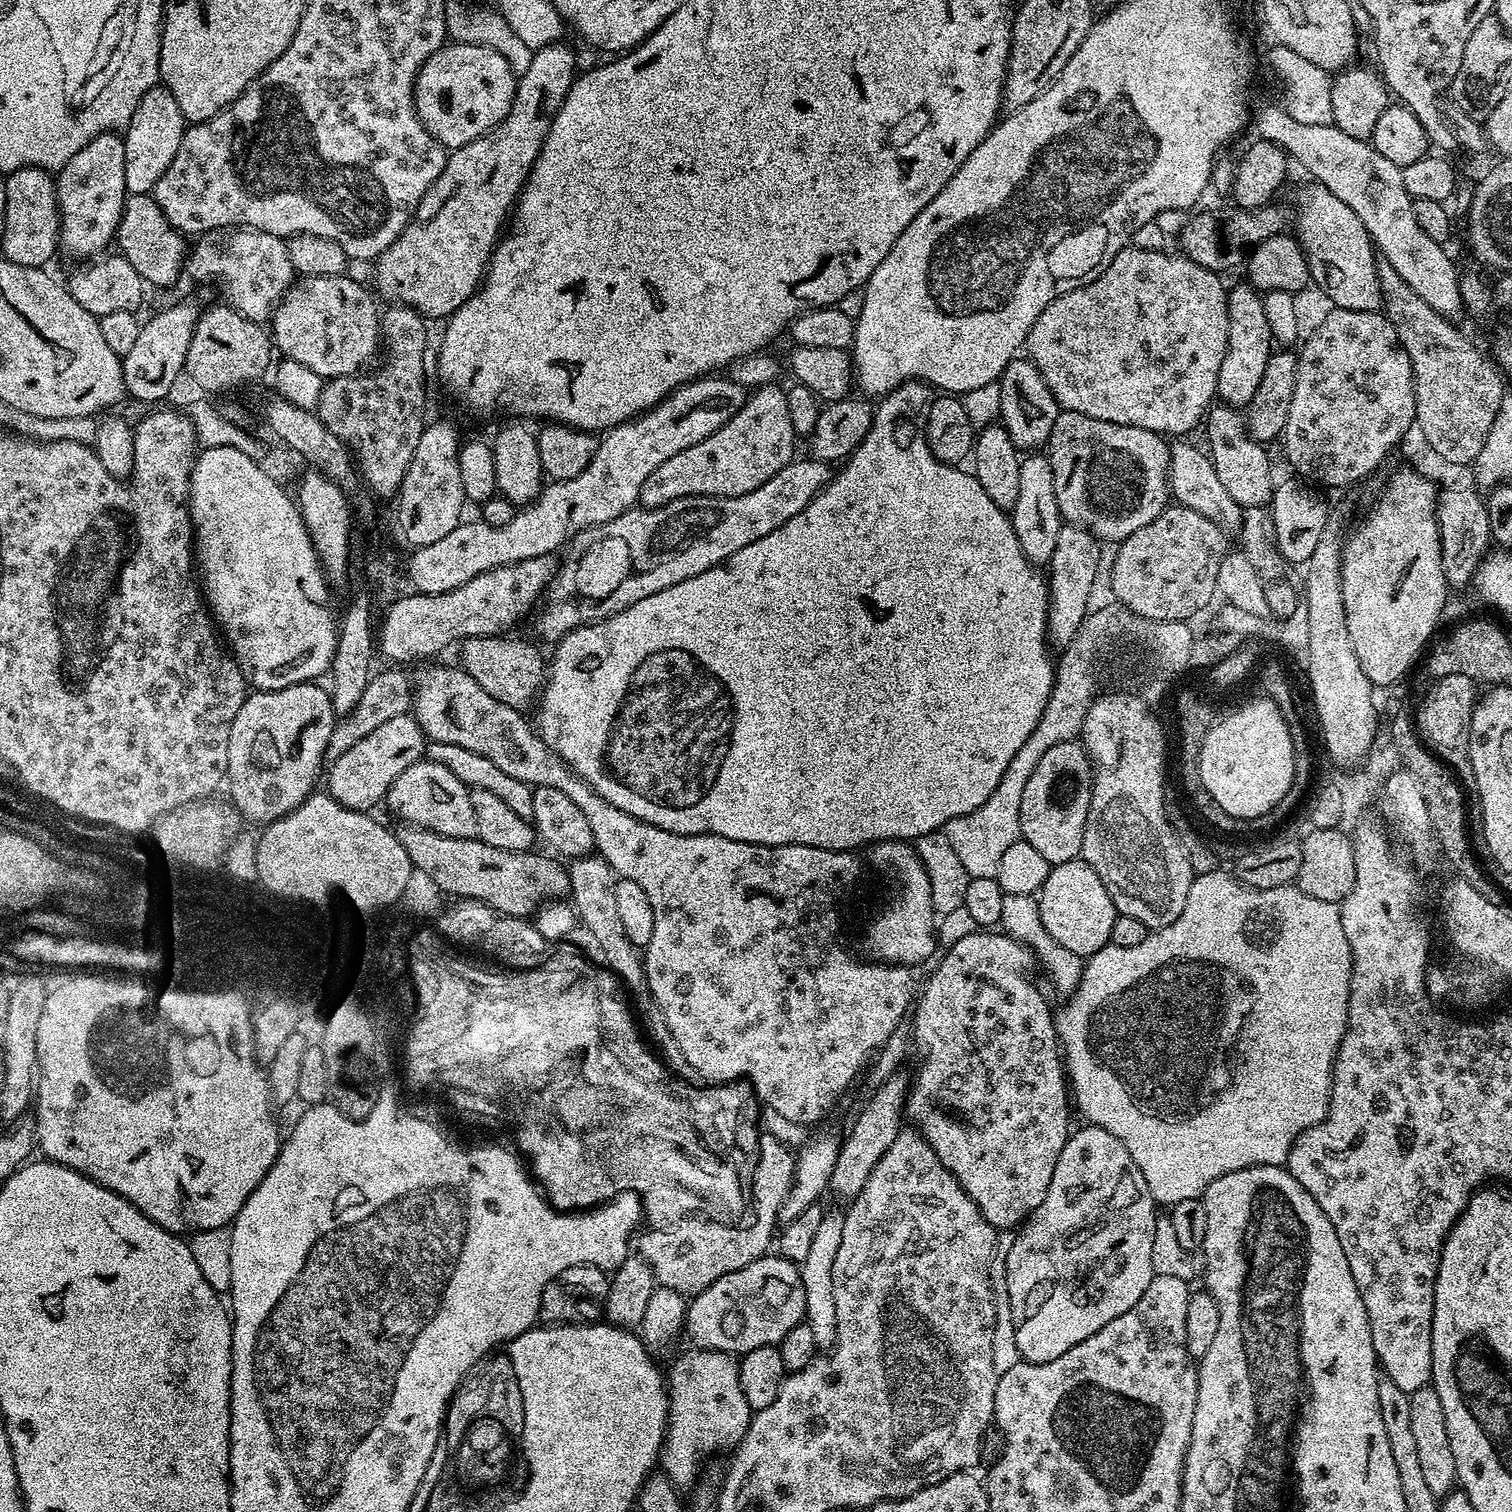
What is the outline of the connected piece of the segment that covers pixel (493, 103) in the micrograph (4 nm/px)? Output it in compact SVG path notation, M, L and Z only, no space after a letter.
M445 43L418 70L413 98L426 130L445 150L461 148L496 128L510 110L516 93L517 73L498 50L485 44Z

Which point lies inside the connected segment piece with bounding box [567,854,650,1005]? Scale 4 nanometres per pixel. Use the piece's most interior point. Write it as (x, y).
(594, 897)

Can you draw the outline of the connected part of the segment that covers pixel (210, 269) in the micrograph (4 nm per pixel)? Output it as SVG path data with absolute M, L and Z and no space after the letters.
M216 228L212 232L202 232L195 237L196 245L192 244L190 251L187 253L186 257L186 272L187 275L190 274L194 279L200 284L212 284L215 280L220 280L220 288L224 291L223 299L227 301L231 307L235 308L236 311L242 313L246 318L255 320L257 322L264 322L271 317L275 307L280 303L280 300L284 296L285 292L292 287L294 283L294 273L292 270L292 263L290 262L290 254L288 253L287 243L281 237L275 236L274 234L266 234L265 232L260 232L256 228L237 228L235 230L230 228Z

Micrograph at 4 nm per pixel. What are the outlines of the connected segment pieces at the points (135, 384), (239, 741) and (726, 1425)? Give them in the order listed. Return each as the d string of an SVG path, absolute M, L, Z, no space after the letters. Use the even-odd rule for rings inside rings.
M184 300L181 304L162 309L157 316L141 323L138 338L134 338L134 346L130 346L122 358L125 390L129 397L133 396L144 404L152 404L155 400L167 401L174 378L184 371L186 350L190 350L190 338L201 311L201 305Z
M316 682L286 686L282 690L269 692L253 691L245 695L242 710L230 726L230 754L226 789L232 797L230 803L245 821L253 820L259 826L267 826L294 810L317 787L316 779L321 779L325 767L324 751L330 742L330 734L337 722L337 714L332 708L327 687Z
M693 1347L691 1351L678 1357L673 1362L672 1369L667 1369L666 1372L668 1431L664 1433L664 1446L660 1450L658 1461L659 1467L681 1490L687 1490L695 1482L704 1456L718 1451L719 1448L735 1449L746 1434L754 1415L754 1409L746 1402L746 1394L742 1394L737 1357L730 1352L719 1352L709 1348Z

